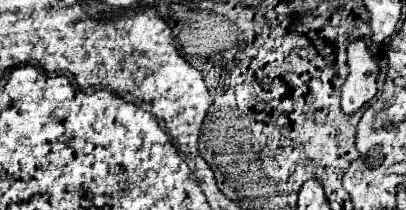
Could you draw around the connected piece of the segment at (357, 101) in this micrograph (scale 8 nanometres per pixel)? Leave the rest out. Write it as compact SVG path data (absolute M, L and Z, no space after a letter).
M363 37L347 47L347 65L349 75L341 87L341 109L349 115L361 109L377 93L379 65Z

